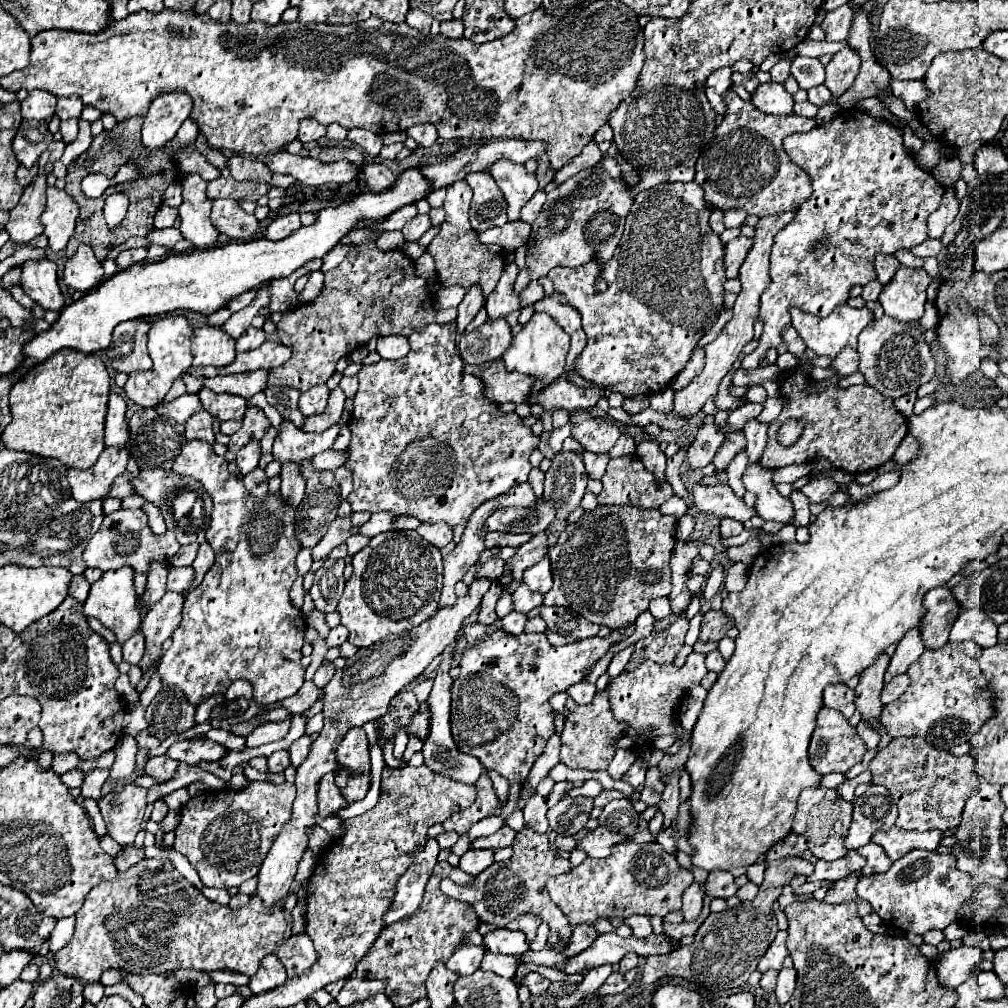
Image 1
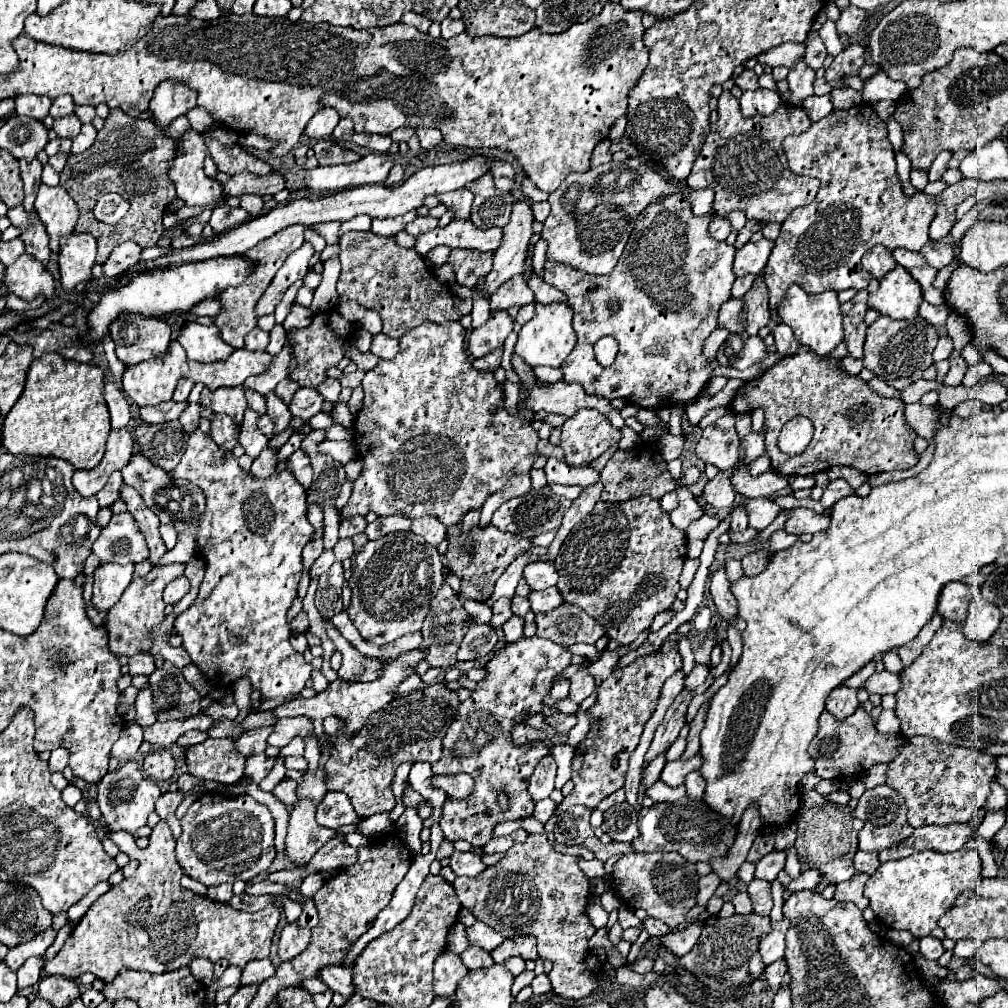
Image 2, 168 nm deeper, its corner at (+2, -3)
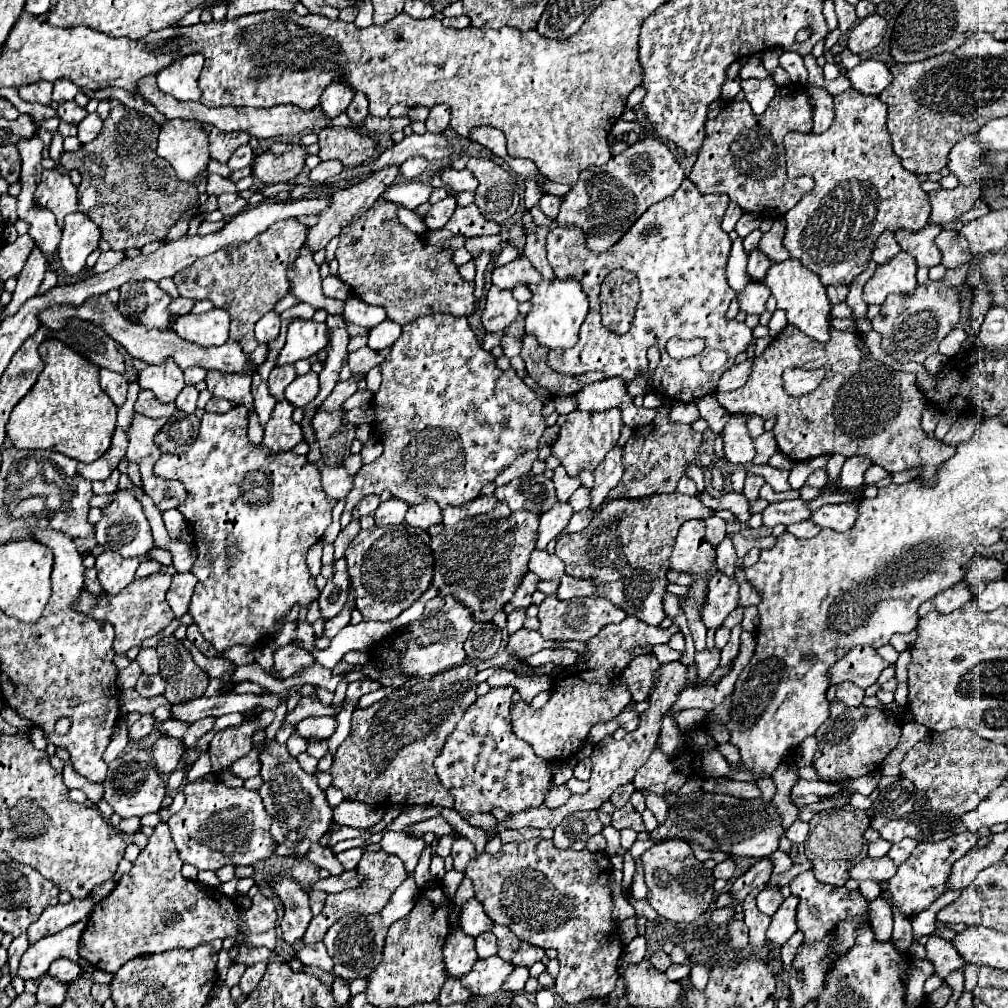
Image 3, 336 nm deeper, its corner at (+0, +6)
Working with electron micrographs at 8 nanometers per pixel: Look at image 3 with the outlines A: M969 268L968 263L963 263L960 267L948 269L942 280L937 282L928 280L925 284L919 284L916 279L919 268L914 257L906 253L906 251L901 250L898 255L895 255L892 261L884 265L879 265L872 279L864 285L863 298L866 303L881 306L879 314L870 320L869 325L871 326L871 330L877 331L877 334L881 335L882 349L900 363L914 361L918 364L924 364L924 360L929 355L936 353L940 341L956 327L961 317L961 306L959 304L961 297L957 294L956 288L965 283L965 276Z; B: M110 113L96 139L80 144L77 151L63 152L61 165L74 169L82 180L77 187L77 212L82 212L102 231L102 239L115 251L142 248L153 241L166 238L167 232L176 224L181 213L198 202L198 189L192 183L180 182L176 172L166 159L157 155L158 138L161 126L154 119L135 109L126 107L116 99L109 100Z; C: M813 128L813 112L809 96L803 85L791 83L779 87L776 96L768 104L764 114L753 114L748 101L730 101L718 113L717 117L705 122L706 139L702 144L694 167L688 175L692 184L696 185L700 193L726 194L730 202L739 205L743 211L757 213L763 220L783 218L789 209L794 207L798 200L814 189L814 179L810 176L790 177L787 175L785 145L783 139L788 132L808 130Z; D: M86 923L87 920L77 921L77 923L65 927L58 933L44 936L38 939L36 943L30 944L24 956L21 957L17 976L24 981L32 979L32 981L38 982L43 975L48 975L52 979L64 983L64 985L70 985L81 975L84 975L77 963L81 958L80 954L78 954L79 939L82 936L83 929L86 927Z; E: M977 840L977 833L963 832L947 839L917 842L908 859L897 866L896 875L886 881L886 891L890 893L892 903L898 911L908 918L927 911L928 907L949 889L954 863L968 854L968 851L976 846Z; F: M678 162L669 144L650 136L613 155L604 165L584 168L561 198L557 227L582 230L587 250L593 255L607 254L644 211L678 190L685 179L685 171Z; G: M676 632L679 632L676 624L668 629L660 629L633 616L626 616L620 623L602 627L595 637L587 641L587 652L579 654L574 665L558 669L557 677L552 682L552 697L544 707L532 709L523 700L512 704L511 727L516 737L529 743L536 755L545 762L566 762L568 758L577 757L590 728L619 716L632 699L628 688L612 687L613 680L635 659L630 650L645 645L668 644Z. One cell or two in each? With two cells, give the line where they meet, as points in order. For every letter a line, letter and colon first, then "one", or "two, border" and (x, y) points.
A: two, border (919, 284), (909, 295), (889, 294), (883, 300), (881, 306)
B: one
C: one
D: two, border (76, 964), (64, 957), (57, 958), (48, 967), (47, 974)
E: one
F: one
G: one

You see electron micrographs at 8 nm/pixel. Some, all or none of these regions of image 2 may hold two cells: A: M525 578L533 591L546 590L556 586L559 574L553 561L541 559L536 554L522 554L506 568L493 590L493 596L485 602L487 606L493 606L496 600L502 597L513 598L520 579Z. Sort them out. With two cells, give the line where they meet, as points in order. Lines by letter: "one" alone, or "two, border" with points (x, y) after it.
A: two, border (542, 559), (529, 563), (522, 570), (523, 576)

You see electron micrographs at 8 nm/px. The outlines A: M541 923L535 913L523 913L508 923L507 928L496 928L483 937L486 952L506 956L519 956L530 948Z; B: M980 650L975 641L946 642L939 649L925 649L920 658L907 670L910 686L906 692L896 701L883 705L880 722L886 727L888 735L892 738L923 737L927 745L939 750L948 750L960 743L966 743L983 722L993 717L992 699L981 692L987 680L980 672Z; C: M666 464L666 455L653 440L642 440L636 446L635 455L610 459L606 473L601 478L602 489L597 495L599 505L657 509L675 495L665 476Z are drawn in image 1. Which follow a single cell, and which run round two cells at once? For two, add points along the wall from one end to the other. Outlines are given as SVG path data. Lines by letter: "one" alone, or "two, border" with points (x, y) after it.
A: two, border (506, 928), (521, 931), (530, 942)
B: one
C: two, border (636, 454), (643, 466), (659, 484), (664, 484), (666, 481)

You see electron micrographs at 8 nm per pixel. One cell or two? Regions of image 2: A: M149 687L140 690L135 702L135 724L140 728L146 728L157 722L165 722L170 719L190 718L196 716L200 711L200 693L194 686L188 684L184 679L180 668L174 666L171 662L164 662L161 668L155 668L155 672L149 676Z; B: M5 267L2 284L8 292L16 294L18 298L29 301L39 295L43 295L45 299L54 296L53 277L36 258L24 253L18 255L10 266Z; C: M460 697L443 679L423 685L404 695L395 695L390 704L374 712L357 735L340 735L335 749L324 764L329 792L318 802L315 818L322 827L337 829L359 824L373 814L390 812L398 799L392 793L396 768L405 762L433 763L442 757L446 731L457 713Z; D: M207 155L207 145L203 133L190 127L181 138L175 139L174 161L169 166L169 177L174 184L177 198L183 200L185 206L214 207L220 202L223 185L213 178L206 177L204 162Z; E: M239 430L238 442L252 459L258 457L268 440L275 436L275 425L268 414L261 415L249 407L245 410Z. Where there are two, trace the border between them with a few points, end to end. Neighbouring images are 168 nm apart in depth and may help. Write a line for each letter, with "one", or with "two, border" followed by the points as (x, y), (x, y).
A: two, border (149, 687), (153, 704), (157, 720)
B: one
C: two, border (329, 791), (342, 792), (351, 803), (353, 809), (363, 818)
D: one
E: two, border (261, 415), (257, 419), (257, 427), (269, 439)

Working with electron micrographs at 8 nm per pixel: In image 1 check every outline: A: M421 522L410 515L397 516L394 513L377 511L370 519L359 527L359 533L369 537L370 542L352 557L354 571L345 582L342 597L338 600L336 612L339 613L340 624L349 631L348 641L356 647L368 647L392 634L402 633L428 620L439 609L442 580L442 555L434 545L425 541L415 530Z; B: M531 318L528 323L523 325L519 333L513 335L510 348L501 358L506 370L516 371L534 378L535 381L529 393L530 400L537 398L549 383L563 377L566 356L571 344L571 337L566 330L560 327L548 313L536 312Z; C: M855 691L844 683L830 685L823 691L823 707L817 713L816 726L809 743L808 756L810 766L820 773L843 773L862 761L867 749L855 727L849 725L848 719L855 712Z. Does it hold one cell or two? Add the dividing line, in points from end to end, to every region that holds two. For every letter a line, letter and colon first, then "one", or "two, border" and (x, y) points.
A: two, border (414, 530), (385, 530), (370, 538)
B: one
C: two, border (823, 706), (835, 708), (847, 720)

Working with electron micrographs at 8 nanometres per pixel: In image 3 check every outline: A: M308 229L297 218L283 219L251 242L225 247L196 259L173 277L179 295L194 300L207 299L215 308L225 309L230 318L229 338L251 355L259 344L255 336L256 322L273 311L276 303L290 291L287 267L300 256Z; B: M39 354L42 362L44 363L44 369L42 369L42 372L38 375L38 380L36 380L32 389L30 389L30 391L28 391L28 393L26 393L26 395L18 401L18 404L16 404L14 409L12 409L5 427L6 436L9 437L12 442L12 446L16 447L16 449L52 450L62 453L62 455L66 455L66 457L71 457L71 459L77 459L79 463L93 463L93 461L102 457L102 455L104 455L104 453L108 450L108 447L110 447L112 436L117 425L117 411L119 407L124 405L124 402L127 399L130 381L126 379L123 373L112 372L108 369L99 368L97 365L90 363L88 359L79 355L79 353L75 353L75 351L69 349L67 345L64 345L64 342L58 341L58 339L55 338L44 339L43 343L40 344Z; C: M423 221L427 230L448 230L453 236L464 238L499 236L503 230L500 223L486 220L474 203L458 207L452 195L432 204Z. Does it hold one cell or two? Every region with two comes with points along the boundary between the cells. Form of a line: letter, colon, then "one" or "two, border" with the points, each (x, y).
A: one
B: two, border (100, 368), (98, 372), (99, 386), (117, 408)
C: two, border (457, 206), (444, 223), (443, 228)

